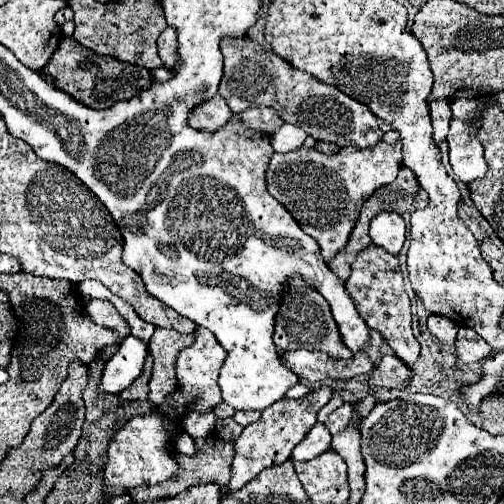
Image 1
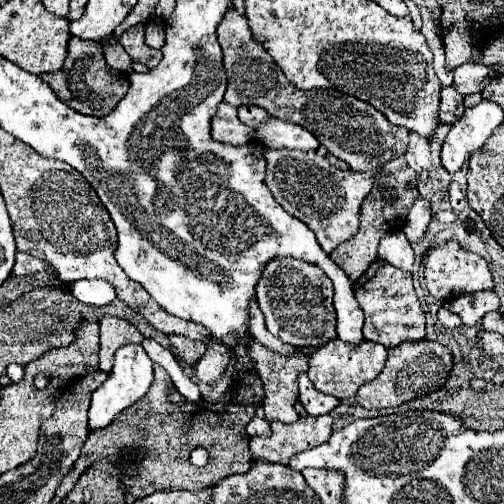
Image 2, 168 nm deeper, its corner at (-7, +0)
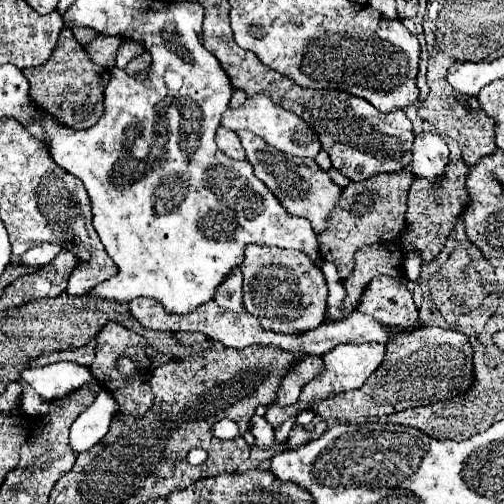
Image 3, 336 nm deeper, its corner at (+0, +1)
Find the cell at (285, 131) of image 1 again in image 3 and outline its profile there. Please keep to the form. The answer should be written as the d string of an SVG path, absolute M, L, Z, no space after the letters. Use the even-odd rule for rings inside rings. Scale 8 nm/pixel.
M253 95L247 97L245 103L237 109L227 109L221 121L227 129L231 131L239 131L239 129L247 129L255 135L259 135L267 145L271 145L273 149L279 149L287 155L295 155L295 157L309 157L315 159L317 153L321 151L321 141L319 137L313 133L313 129L295 113L283 109L281 105L273 103L269 95Z

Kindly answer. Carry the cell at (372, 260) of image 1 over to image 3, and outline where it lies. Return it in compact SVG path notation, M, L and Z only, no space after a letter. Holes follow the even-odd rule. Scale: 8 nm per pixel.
M379 275L365 289L357 311L373 315L379 323L385 323L391 329L411 329L417 323L419 315L405 285L407 281L387 279L385 275Z

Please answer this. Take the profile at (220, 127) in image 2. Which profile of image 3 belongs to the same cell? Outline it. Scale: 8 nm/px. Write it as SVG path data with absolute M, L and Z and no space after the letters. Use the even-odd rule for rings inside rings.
M219 127L217 129L217 145L231 159L237 159L237 161L245 159L245 149L241 147L241 141L237 139L235 131L231 131L227 127Z

